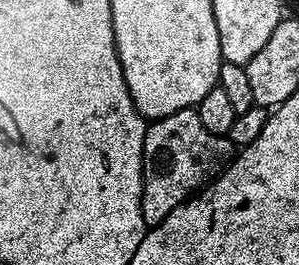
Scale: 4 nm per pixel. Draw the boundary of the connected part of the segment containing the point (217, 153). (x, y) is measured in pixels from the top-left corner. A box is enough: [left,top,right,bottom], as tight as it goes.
[142,107,234,228]

